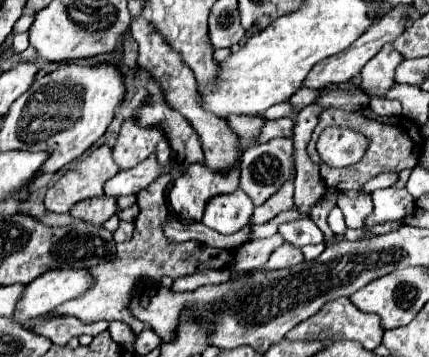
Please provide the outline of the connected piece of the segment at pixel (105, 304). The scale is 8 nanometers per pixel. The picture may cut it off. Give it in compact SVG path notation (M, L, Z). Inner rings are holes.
M163 173L159 179L155 179L149 187L145 187L139 195L137 195L137 205L141 209L139 217L135 219L135 231L133 231L133 239L129 239L129 243L119 243L117 245L117 257L109 263L101 263L89 269L89 275L93 279L91 289L71 301L65 301L61 307L55 307L53 311L49 311L49 317L57 317L57 315L69 315L69 317L77 317L81 323L93 323L93 321L123 321L125 325L131 327L133 335L139 335L145 325L141 321L137 321L129 311L129 299L133 297L139 281L151 281L151 283L159 283L159 279L163 275L169 275L171 279L183 277L183 275L193 275L197 271L205 271L205 269L223 269L227 265L233 263L233 253L229 249L209 249L203 243L197 241L189 241L189 243L171 243L163 229L161 223L167 221L169 217L169 209L167 209L167 189L171 183L171 175Z

